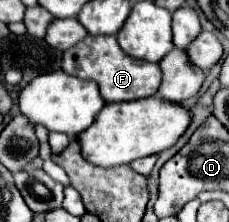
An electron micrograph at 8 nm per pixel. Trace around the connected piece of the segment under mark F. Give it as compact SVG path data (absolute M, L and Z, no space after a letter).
M87 35L81 43L67 49L61 57L61 69L73 77L95 81L99 85L99 93L105 103L133 101L151 97L157 93L161 83L161 69L157 63L145 63L141 59L129 59L119 47L115 35Z

